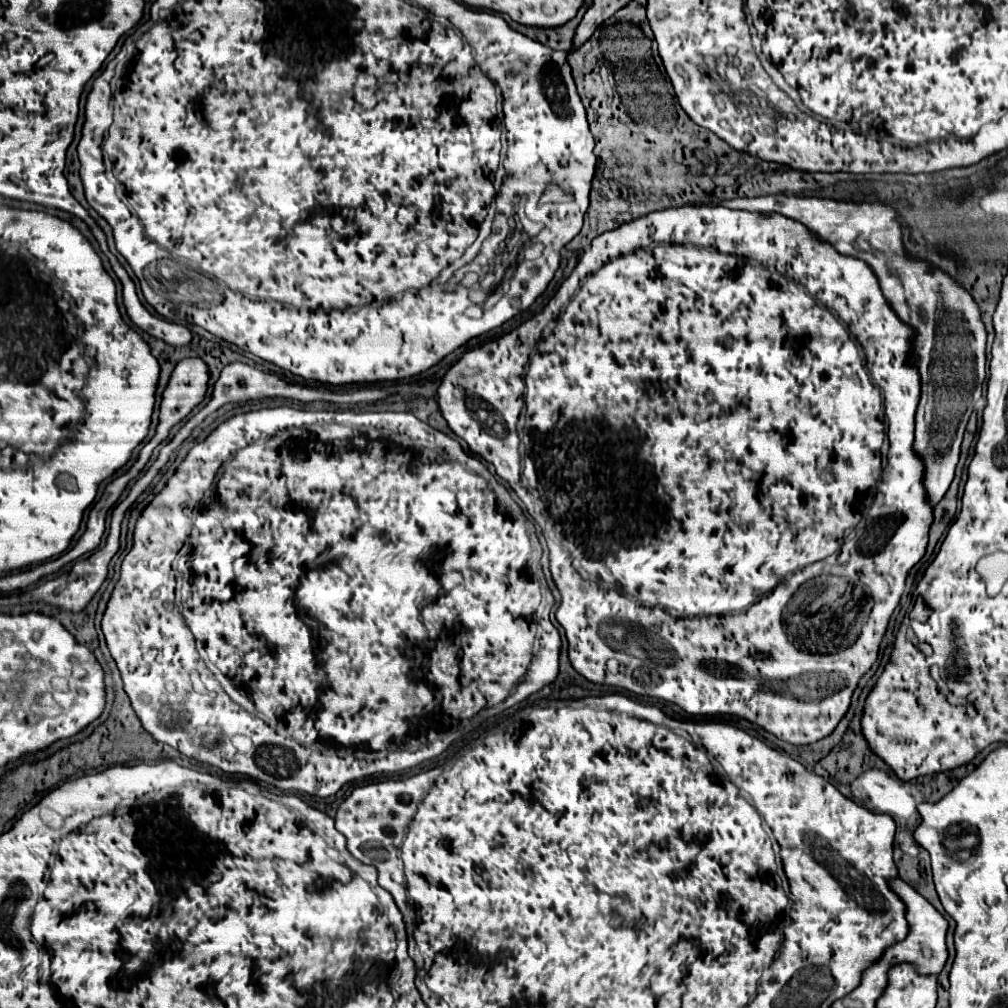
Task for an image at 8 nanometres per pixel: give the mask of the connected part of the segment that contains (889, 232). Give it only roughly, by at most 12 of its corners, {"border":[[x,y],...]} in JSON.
{"border":[[766,195],[778,213],[862,259],[914,329],[914,451],[936,507],[974,403],[986,331],[972,295],[904,255],[890,205]]}

